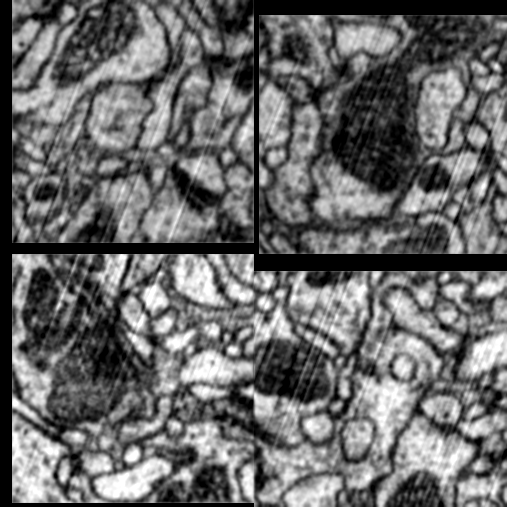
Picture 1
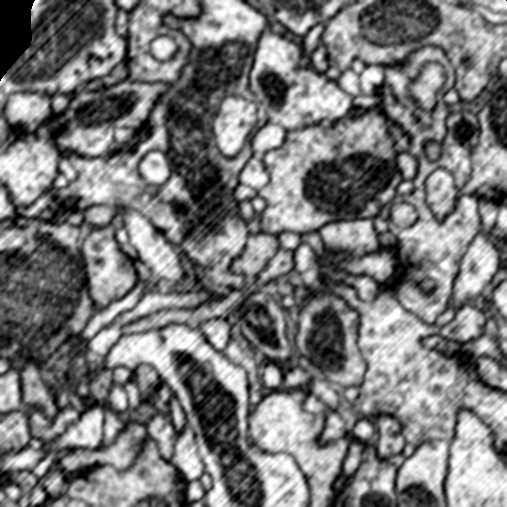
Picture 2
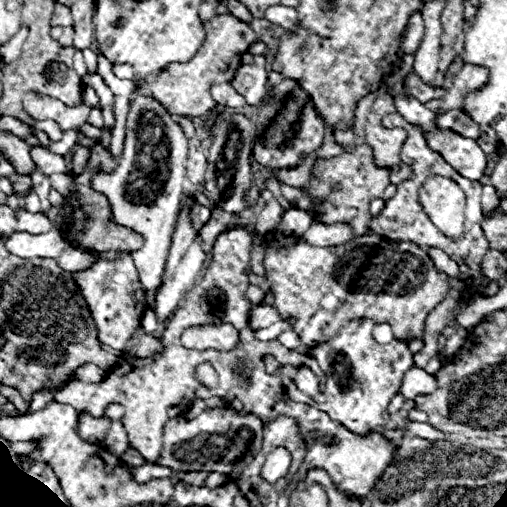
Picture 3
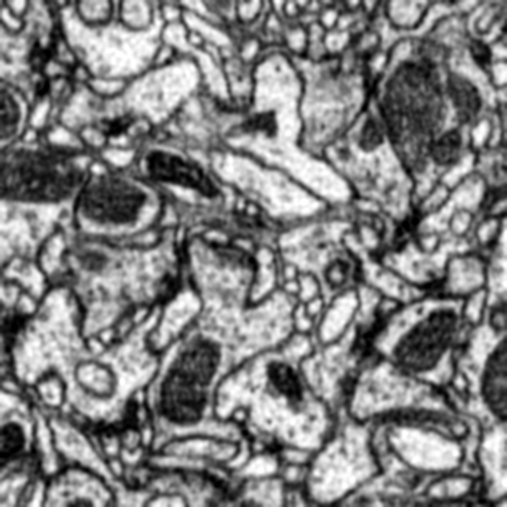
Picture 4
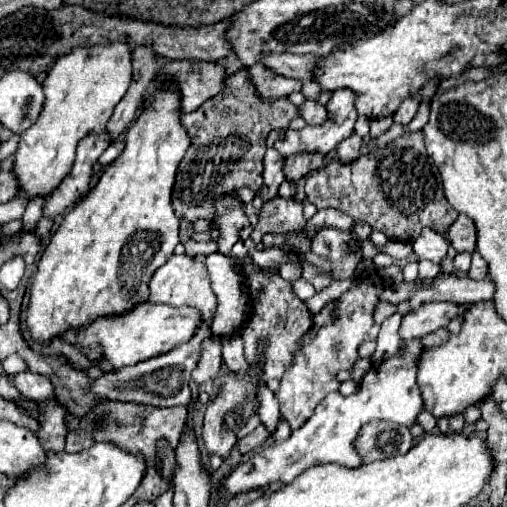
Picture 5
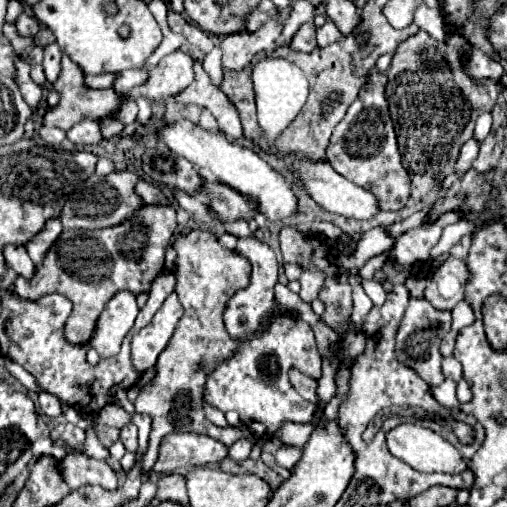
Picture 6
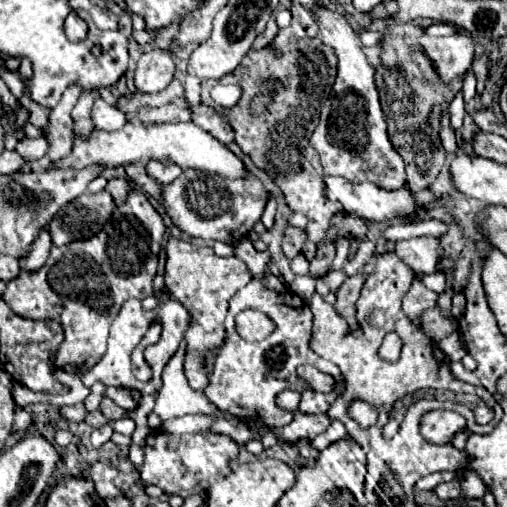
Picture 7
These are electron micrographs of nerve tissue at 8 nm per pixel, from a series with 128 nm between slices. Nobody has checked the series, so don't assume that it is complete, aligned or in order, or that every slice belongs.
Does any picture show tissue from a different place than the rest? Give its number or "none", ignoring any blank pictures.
5

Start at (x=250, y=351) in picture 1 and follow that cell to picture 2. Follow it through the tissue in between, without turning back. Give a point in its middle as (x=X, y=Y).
(x=187, y=459)

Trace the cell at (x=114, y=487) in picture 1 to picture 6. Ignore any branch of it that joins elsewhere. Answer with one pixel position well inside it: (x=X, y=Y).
(x=243, y=169)

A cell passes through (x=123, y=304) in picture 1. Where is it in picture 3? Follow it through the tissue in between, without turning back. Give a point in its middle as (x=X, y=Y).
(x=50, y=164)

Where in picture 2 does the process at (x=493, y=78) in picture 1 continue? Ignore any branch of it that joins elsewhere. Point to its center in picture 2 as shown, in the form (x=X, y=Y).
(x=253, y=174)

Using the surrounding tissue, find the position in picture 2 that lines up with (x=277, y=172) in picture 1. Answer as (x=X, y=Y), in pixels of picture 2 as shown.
(x=124, y=4)

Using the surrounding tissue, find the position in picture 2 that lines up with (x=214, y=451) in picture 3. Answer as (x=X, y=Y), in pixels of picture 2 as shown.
(x=130, y=95)

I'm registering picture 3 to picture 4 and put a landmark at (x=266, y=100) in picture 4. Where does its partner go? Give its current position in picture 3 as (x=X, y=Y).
(x=119, y=177)

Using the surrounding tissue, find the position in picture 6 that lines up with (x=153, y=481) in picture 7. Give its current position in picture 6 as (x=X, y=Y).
(x=127, y=468)

